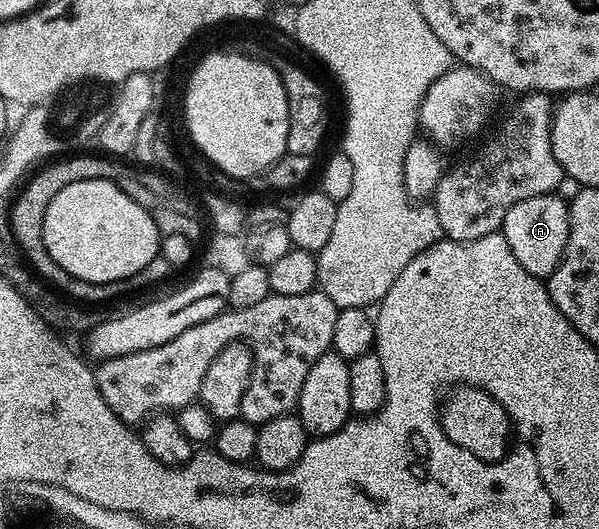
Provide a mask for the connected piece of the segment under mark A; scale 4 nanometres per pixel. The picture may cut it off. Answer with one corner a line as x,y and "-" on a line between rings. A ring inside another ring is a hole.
556,193
527,197
527,201
519,201
519,205
511,205
511,209
507,209
501,231
507,245
511,245
511,253
515,253
515,261
519,261
519,265
523,265
523,269
537,279
548,280
549,275
555,273
567,245
568,202

